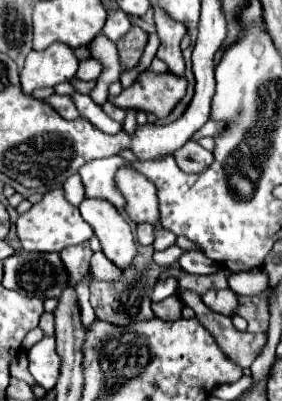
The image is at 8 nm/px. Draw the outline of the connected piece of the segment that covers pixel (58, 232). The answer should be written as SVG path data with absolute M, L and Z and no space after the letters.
M49 191L39 203L35 203L27 213L19 215L17 219L17 237L25 251L61 251L69 245L79 245L81 241L89 241L93 237L93 229L89 223L83 221L79 209L71 205L63 191Z

